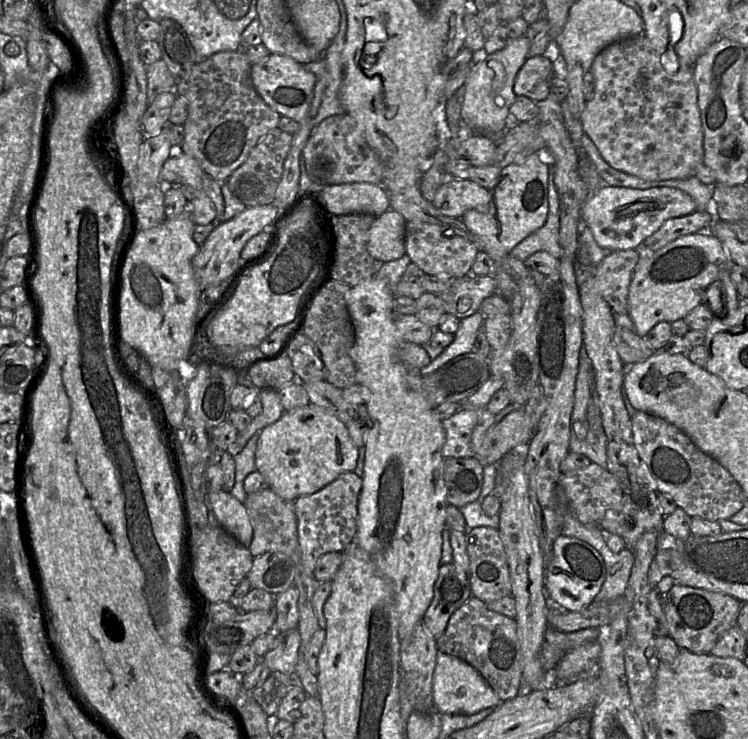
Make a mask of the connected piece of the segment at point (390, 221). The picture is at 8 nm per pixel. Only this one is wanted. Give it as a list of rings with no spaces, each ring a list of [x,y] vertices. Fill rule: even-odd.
[[[389,209],[373,222],[367,249],[376,260],[389,262],[401,258],[405,252],[404,236],[406,221],[398,212]]]

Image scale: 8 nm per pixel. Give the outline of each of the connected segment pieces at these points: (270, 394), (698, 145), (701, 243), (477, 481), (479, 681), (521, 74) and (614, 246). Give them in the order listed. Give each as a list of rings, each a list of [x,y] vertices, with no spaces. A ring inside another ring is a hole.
[[[265,388],[258,391],[262,400],[262,412],[252,418],[250,424],[238,433],[236,440],[228,447],[227,451],[233,457],[242,451],[256,432],[276,422],[285,412],[277,390]]]
[[[642,33],[634,37],[616,41],[604,48],[594,58],[589,71],[594,78],[594,94],[592,99],[586,102],[581,115],[581,122],[584,133],[596,146],[602,158],[612,168],[643,180],[662,181],[693,177],[697,167],[703,165],[704,156],[703,129],[698,107],[698,93],[694,80],[693,68],[679,67],[676,73],[668,73],[661,63],[660,55],[656,53],[648,38]]]
[[[706,231],[680,237],[654,252],[642,252],[628,290],[628,315],[634,332],[644,337],[658,322],[683,319],[703,303],[704,290],[726,267],[730,261],[721,241]]]
[[[477,457],[443,460],[446,501],[458,509],[477,500],[483,485],[484,465]]]
[[[439,651],[432,692],[435,709],[440,713],[472,715],[502,703],[492,687],[473,666],[458,657]]]
[[[551,54],[528,57],[515,78],[514,93],[543,101],[552,91],[553,77]]]
[[[601,187],[581,207],[582,225],[592,232],[596,243],[614,251],[639,250],[643,242],[655,233],[665,221],[687,216],[697,211],[695,201],[685,192],[668,187],[645,190],[628,187]]]

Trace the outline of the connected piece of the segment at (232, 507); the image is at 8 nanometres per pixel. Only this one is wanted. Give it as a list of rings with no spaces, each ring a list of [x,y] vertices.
[[[224,490],[208,491],[207,498],[217,523],[238,542],[249,547],[253,530],[244,504]]]

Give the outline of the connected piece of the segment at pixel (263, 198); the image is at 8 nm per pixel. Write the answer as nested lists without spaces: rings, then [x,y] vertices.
[[[278,127],[270,130],[250,151],[246,161],[225,181],[232,194],[247,208],[273,203],[292,140],[292,134],[280,130]]]

